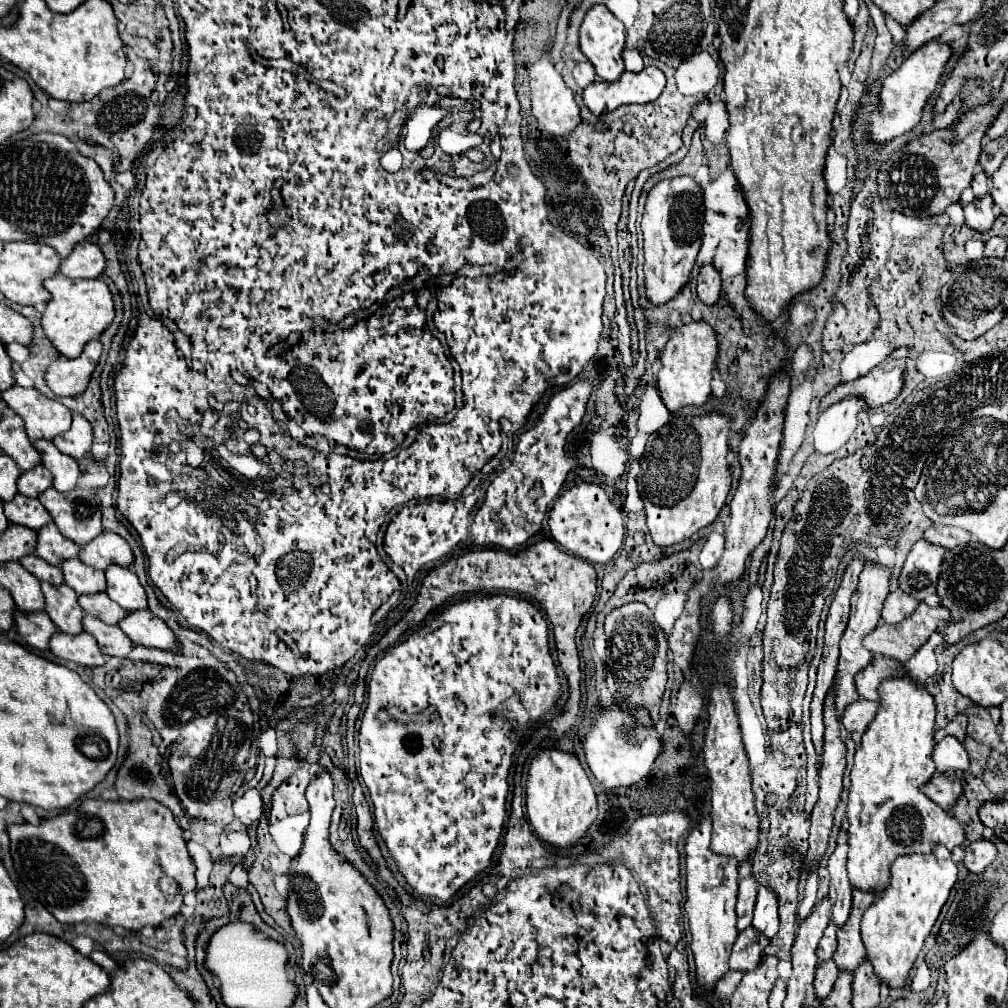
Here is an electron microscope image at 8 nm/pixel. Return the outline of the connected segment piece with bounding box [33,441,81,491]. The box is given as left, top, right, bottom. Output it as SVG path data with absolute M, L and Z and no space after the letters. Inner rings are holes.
M33 441L33 447L41 455L41 463L45 469L53 475L53 487L59 491L69 491L77 487L77 477L81 475L81 469L77 467L77 461L69 455L63 455L51 441Z

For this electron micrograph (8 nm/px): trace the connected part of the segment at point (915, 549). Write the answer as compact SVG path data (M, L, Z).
M919 539L911 547L907 561L901 569L899 589L903 589L911 597L917 597L919 601L935 593L943 553L945 553L943 547L937 547L927 543L925 539Z

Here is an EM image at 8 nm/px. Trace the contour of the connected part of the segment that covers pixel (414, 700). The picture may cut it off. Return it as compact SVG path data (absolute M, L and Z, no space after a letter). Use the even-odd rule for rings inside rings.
M497 595L497 597L471 597L467 601L455 601L451 607L447 607L443 613L439 613L439 619L447 625L427 625L421 631L415 631L405 643L399 643L397 647L389 649L383 659L373 667L371 681L369 681L369 697L367 697L367 709L361 719L359 727L359 773L369 789L371 801L373 801L373 813L375 813L375 825L383 841L387 843L393 859L397 861L399 871L403 873L405 881L415 889L419 895L435 897L439 901L449 901L465 883L469 883L473 877L477 877L483 869L489 867L491 855L495 847L499 845L501 829L505 823L505 797L507 797L507 775L511 767L511 755L513 755L513 741L511 735L507 735L511 729L515 729L515 715L513 713L499 713L493 715L495 709L507 701L513 691L519 693L521 705L527 713L533 713L533 717L545 717L555 707L555 701L561 695L561 685L557 679L555 661L549 653L549 625L542 611L529 601L509 597L509 595ZM425 709L429 709L429 715L423 723L401 723L393 715L393 711L405 713L405 715L417 715ZM433 739L439 739L439 747L435 747Z

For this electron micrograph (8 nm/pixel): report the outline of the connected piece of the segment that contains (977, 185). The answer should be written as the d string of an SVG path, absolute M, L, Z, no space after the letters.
M981 169L975 171L973 181L971 181L971 189L973 189L975 199L979 199L979 197L983 197L987 193L987 175Z

